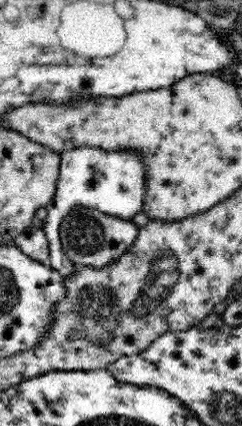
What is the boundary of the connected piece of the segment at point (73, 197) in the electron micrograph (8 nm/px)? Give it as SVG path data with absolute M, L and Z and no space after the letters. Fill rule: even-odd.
M78 147L72 151L62 153L60 161L60 179L58 189L52 203L46 207L46 227L44 233L48 237L50 249L50 267L60 271L62 277L72 277L78 269L74 261L70 261L62 247L62 221L66 215L76 207L96 209L110 217L122 221L134 221L138 213L144 213L144 199L146 199L146 169L144 155L136 149L120 149L120 151L106 151L102 147Z

